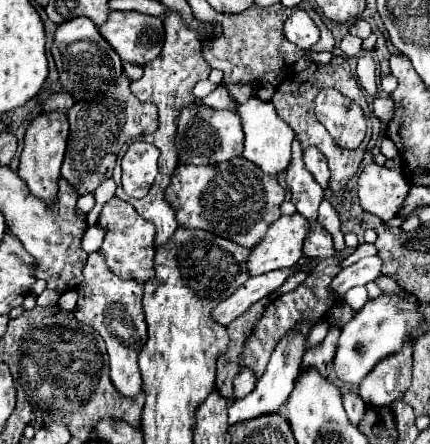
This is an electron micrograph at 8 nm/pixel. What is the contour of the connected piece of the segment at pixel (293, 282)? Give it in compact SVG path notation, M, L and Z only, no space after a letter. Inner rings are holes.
M300 271L289 277L279 289L268 295L268 298L274 300L277 298L277 294L285 294L296 289L307 278L307 275L309 275L308 271Z

